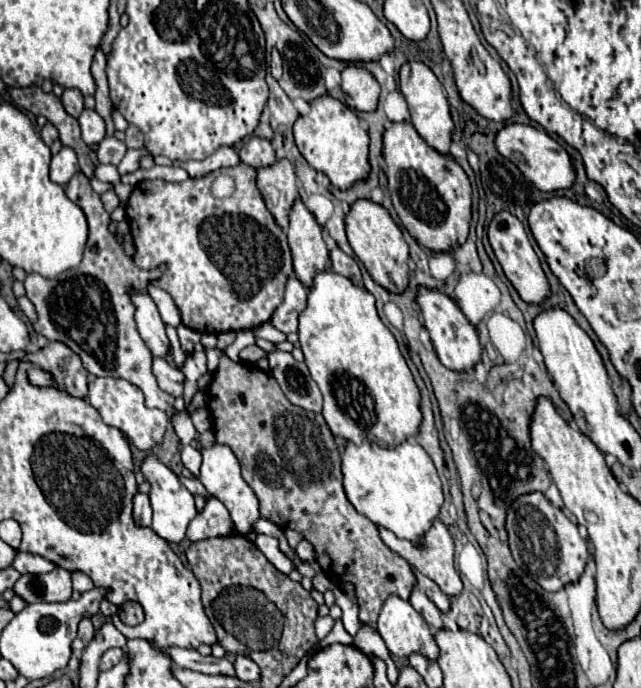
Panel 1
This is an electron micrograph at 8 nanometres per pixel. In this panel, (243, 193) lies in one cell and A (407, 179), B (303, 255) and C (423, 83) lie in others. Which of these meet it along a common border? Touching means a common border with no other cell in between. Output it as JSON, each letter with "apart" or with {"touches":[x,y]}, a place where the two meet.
{"A":"apart","B":{"touches":[290,251]},"C":"apart"}

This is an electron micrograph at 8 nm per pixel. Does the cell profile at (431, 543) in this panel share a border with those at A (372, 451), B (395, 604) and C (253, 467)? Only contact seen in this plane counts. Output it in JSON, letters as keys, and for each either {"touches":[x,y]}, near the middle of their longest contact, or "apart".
{"A":{"touches":[407,539]},"B":"apart","C":{"touches":[393,551]}}

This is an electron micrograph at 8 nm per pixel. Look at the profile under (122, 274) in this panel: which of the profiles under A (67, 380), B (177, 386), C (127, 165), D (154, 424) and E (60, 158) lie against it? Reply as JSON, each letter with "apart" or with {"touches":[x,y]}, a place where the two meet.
{"A":{"touches":[75,352]},"B":{"touches":[157,381]},"C":"apart","D":{"touches":[139,388]},"E":{"touches":[71,178]}}

